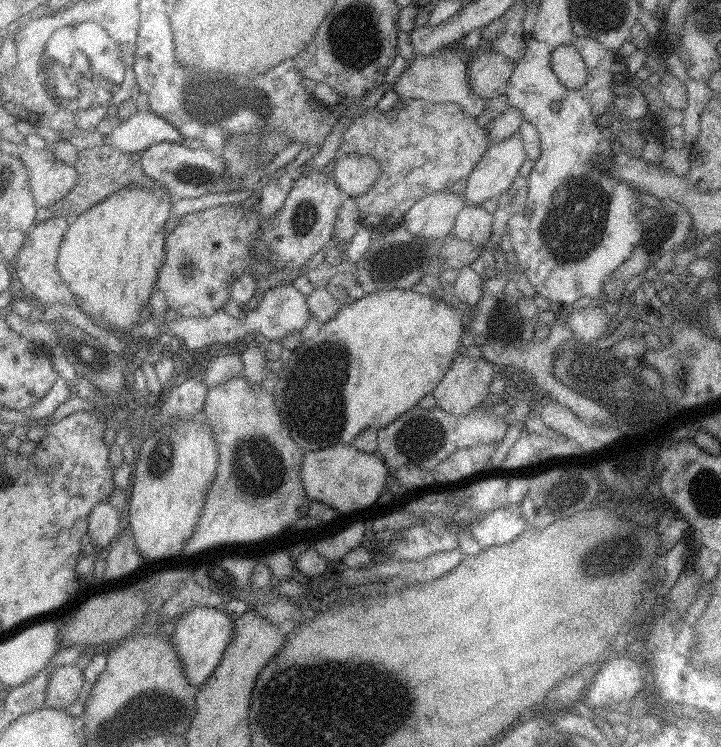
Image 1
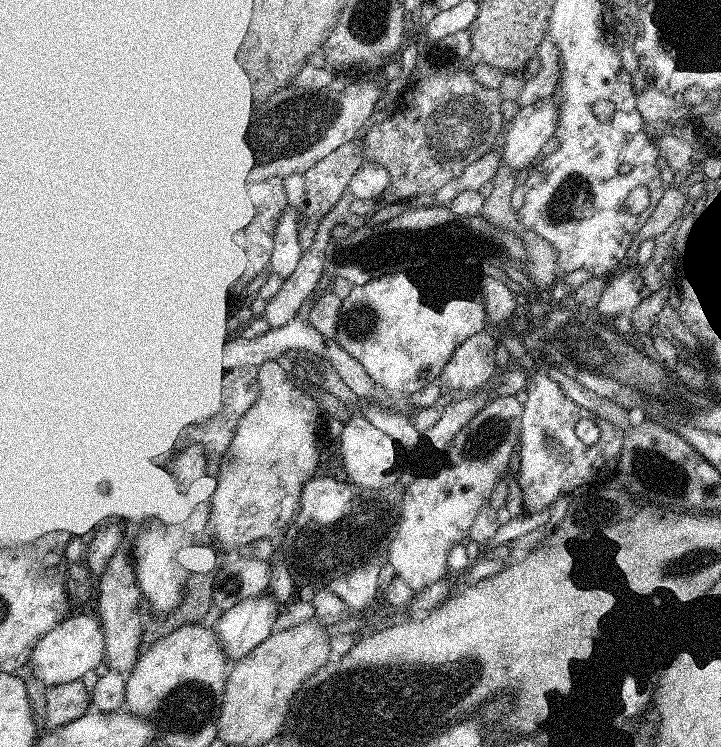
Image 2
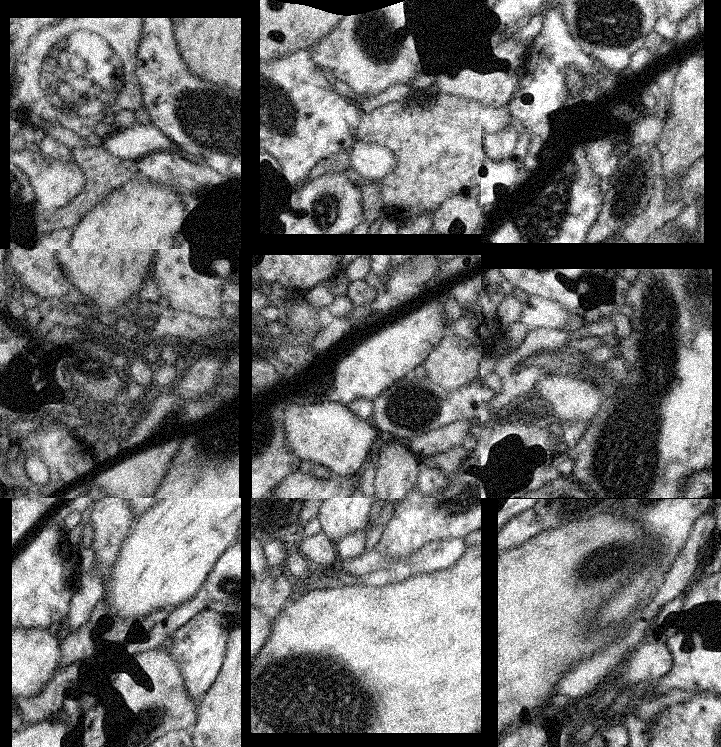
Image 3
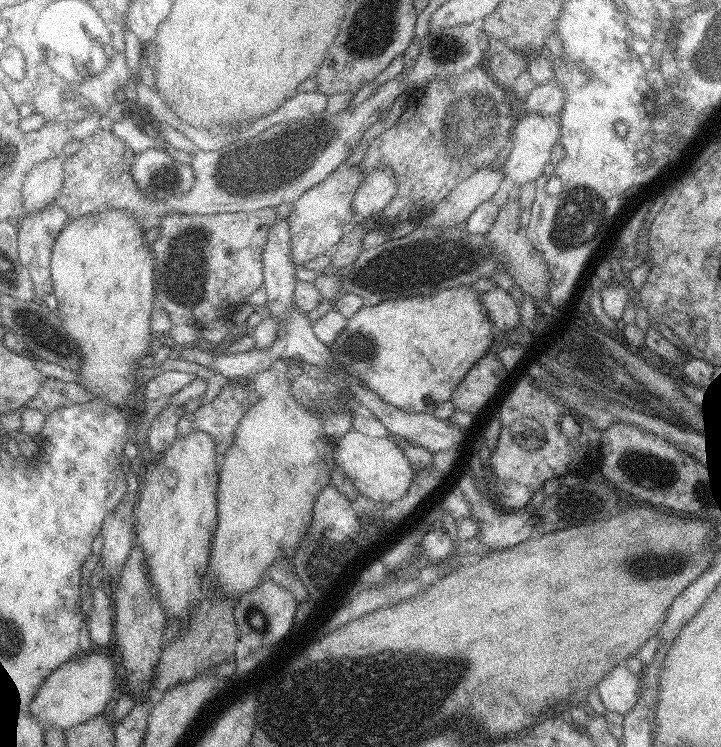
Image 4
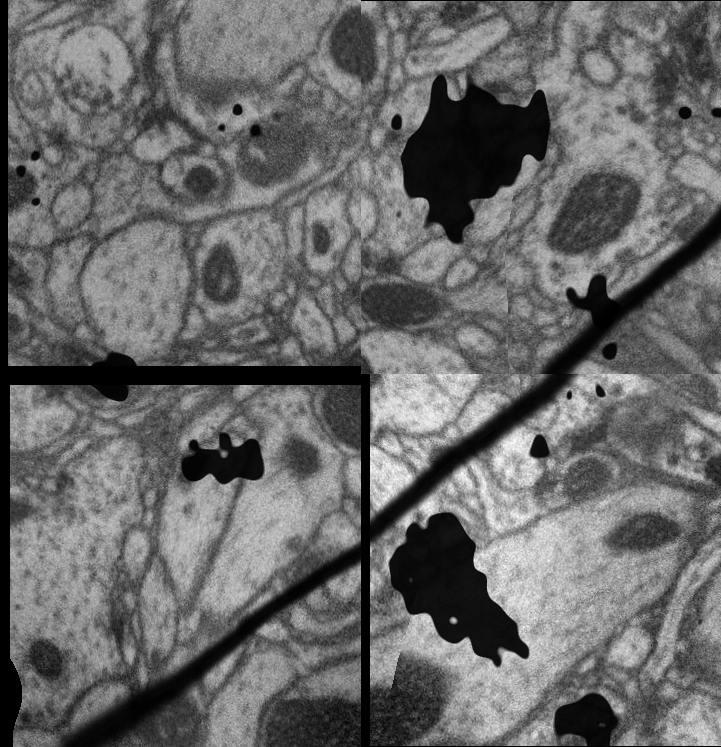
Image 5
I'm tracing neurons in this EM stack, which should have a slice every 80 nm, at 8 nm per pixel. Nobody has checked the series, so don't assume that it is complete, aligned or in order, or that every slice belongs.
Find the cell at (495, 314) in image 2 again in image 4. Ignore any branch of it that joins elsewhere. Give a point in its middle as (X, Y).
(503, 309)

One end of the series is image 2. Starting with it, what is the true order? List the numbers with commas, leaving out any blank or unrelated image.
2, 4, 5, 1, 3

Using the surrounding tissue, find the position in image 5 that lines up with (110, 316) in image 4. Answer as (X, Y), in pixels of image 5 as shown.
(143, 328)

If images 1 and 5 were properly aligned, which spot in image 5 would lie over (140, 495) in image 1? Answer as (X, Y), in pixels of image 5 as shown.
(165, 502)

